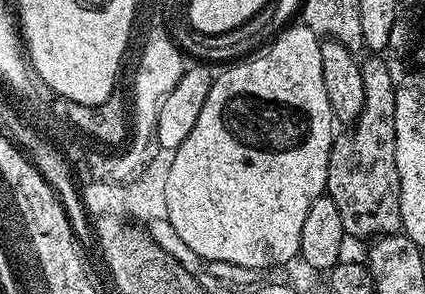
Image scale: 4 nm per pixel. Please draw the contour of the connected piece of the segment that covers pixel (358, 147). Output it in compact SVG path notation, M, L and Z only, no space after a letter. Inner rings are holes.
M381 58L362 59L364 87L362 112L350 128L350 135L335 138L330 148L330 164L325 194L336 201L340 221L344 221L347 236L373 240L402 231L400 213L400 173L396 169L396 141L394 140L395 80L382 68Z

